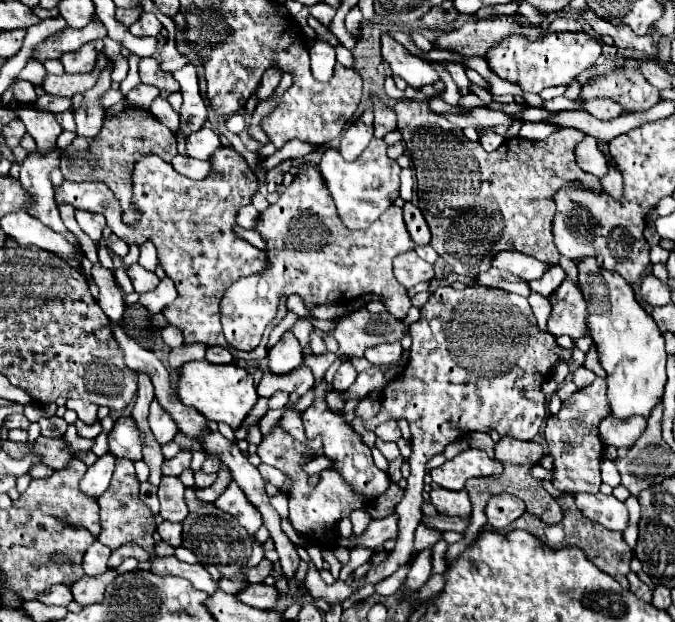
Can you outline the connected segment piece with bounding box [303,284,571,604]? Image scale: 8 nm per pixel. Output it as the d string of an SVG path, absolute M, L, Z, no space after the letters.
M477 284L465 290L453 290L451 286L437 288L429 296L421 308L421 318L411 324L413 346L405 370L383 388L381 410L365 422L365 430L371 432L379 424L399 418L405 418L411 426L411 474L407 478L405 496L395 508L399 514L397 546L379 566L353 582L337 580L329 586L323 582L315 564L309 562L303 582L313 598L341 604L359 588L389 578L399 566L409 562L413 532L423 516L425 466L435 454L441 454L447 444L463 438L467 432L497 432L501 438L511 436L517 440L535 438L547 412L541 384L557 362L571 360L571 350L557 346L555 336L539 330L533 320L527 322L527 312L531 312L531 306L523 296Z

